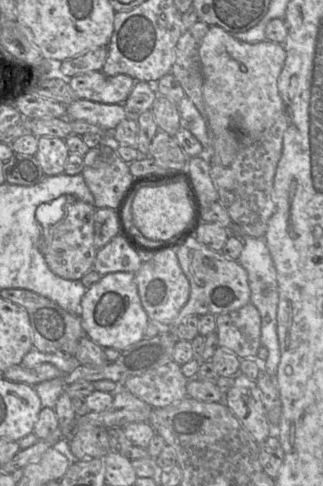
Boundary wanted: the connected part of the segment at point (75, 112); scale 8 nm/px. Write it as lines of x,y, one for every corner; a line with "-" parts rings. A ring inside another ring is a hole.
76,99
66,108
67,118
70,120
90,122
106,132
112,132
122,120
129,116
124,104
104,104
85,99

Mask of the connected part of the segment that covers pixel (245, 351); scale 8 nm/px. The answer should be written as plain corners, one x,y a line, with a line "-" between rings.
250,302
243,307
216,316
219,346
235,353
240,359
257,355
260,347
261,317

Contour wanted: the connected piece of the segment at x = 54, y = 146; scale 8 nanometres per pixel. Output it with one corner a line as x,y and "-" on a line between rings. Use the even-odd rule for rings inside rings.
49,136
38,137
35,156
46,176
64,173
69,154
65,140

